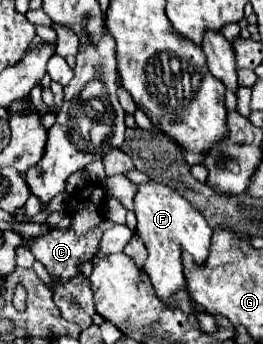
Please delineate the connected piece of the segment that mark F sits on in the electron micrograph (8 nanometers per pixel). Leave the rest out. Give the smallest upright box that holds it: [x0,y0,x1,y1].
[134,181,212,311]

